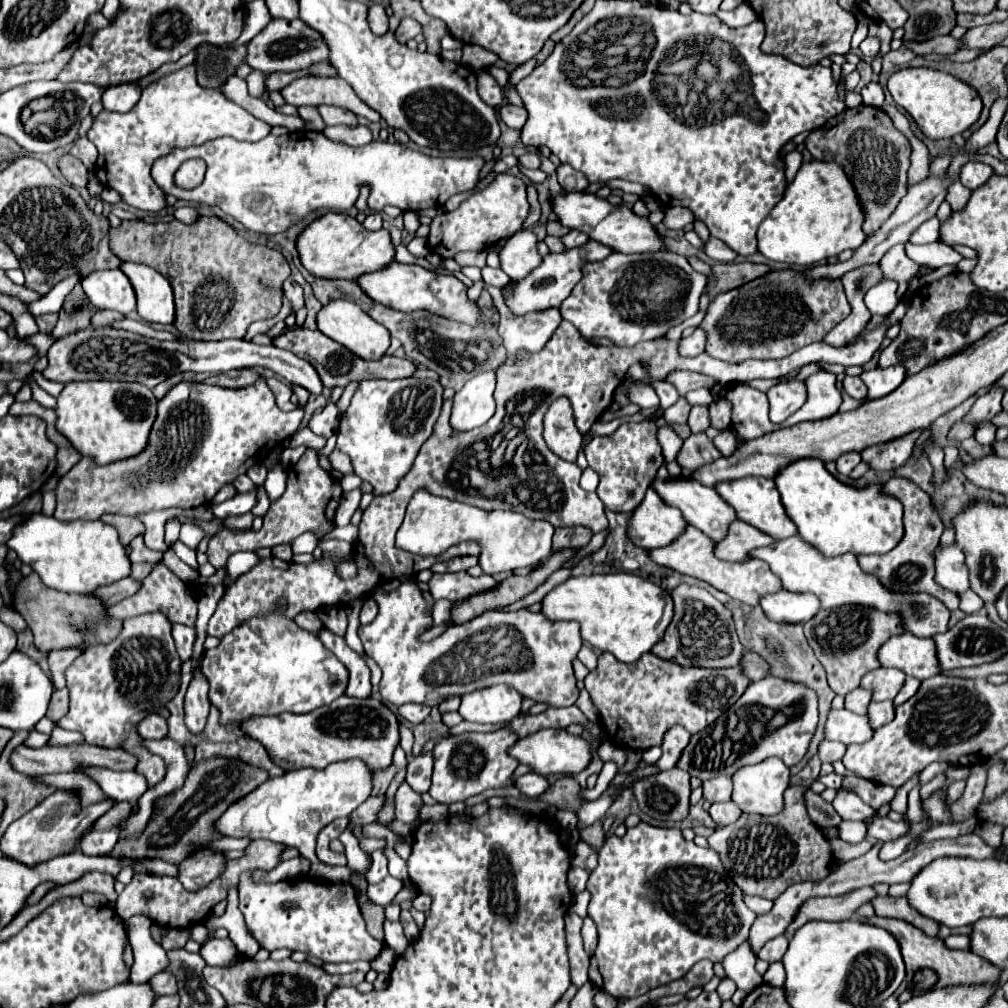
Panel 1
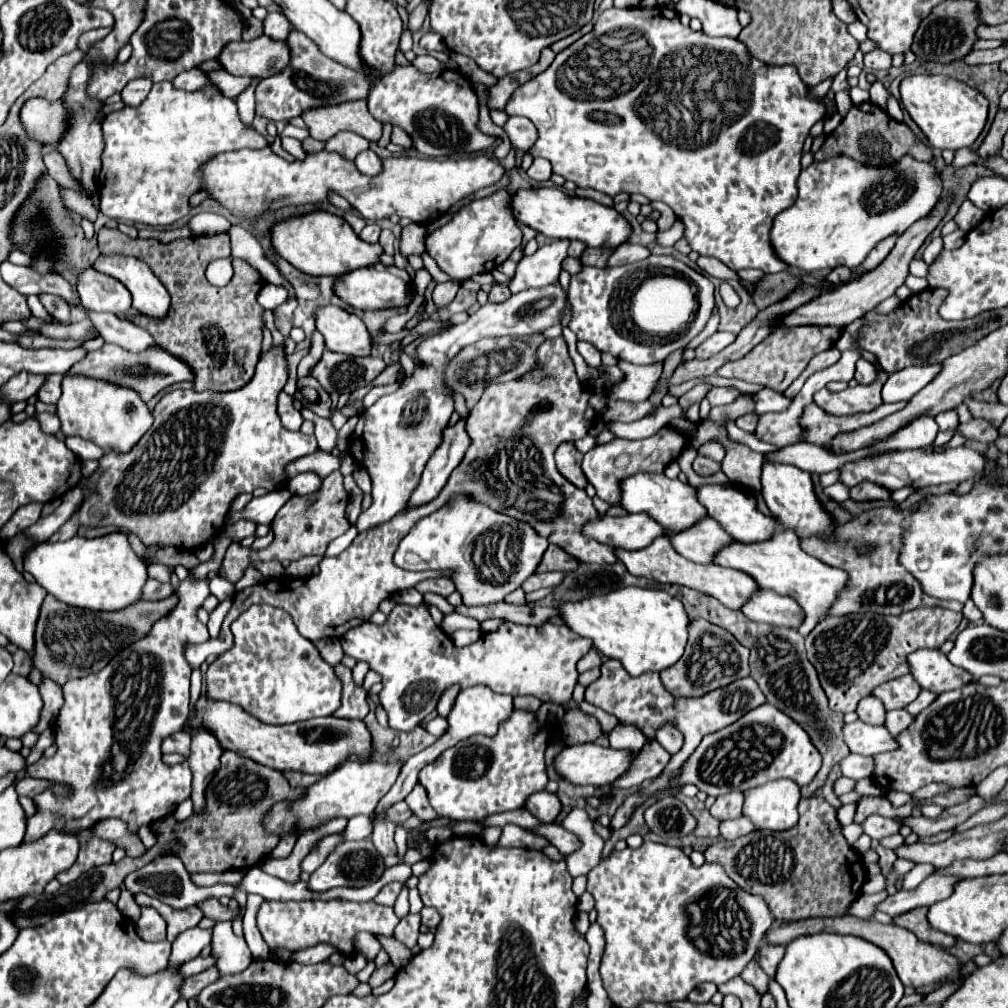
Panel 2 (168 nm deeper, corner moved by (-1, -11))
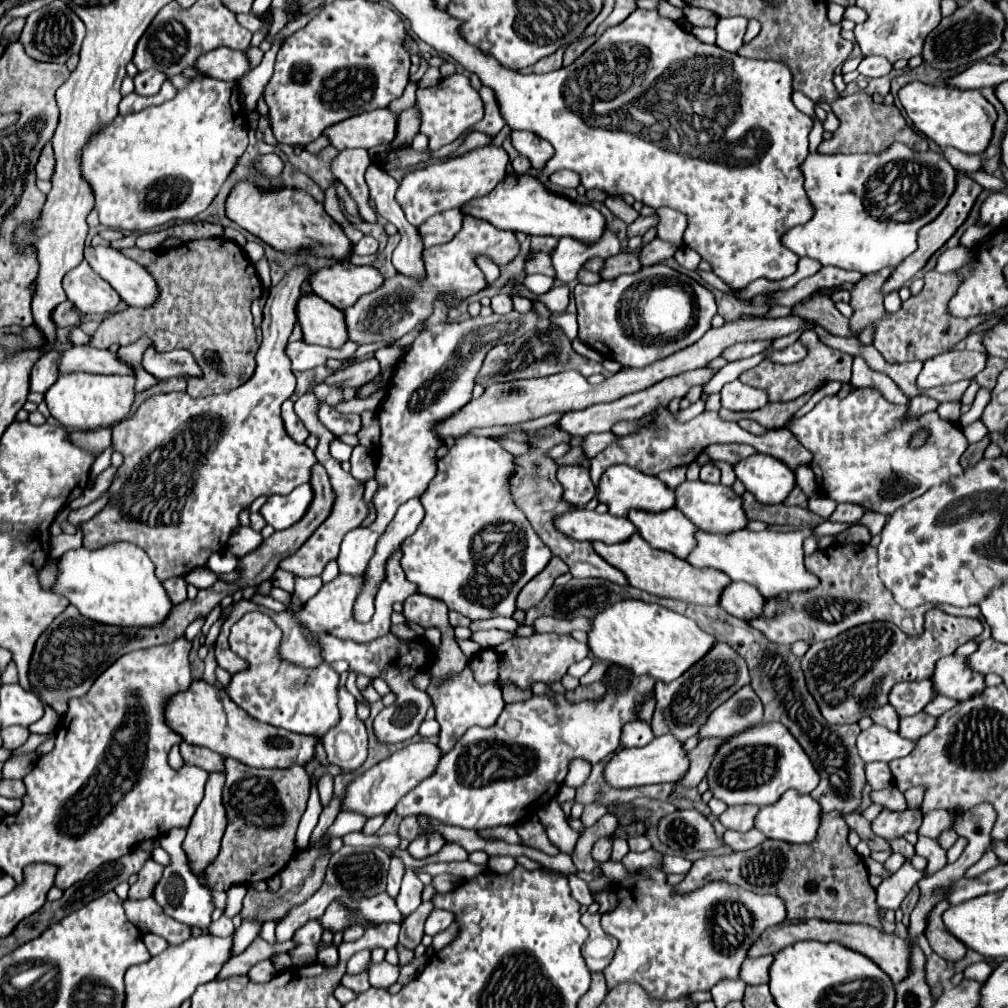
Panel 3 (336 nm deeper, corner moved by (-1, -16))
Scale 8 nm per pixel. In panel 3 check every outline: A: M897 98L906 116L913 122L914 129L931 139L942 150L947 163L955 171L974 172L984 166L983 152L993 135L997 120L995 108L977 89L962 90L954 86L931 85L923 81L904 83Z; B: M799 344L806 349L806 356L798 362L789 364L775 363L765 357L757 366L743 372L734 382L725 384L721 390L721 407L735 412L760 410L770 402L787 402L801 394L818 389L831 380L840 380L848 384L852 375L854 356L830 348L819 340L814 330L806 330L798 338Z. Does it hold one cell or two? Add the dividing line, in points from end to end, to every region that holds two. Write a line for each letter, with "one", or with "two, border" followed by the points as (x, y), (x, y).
A: two, border (942, 151), (945, 147), (955, 147), (961, 151), (979, 153), (982, 156)
B: two, border (737, 379), (745, 384), (763, 389), (770, 400)

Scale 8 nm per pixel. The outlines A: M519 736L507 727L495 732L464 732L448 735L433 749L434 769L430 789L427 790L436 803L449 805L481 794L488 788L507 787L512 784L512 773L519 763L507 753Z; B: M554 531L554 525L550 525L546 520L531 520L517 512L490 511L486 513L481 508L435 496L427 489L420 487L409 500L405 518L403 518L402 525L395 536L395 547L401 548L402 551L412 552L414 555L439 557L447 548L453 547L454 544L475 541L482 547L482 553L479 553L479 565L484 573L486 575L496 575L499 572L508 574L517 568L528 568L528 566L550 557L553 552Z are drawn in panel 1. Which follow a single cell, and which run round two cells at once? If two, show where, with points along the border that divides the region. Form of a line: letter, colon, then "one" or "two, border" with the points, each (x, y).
A: one
B: one

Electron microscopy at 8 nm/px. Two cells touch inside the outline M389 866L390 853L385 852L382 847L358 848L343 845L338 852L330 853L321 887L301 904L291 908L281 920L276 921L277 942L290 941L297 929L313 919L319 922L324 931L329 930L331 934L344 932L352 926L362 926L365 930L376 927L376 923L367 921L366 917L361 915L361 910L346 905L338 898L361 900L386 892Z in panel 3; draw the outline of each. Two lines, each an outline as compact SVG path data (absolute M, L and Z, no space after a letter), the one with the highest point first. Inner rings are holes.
M343 845L338 852L330 853L321 887L301 904L291 908L281 920L276 921L277 942L290 941L297 929L324 914L331 901L338 900L338 898L361 900L386 892L389 866L390 853L385 852L382 847L358 848Z
M334 900L327 905L324 914L316 919L323 930L329 930L331 934L344 932L352 926L362 926L363 929L371 929L377 926L372 921L367 921L366 917L361 915L361 910L348 906L344 901Z

